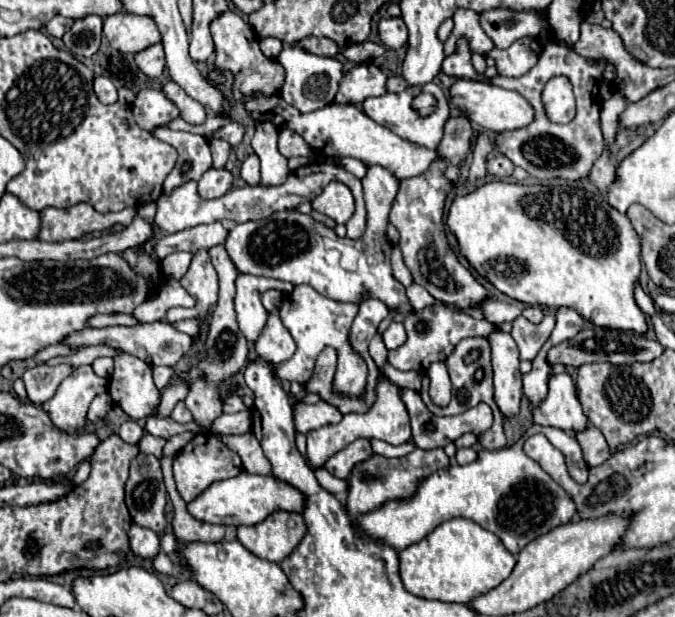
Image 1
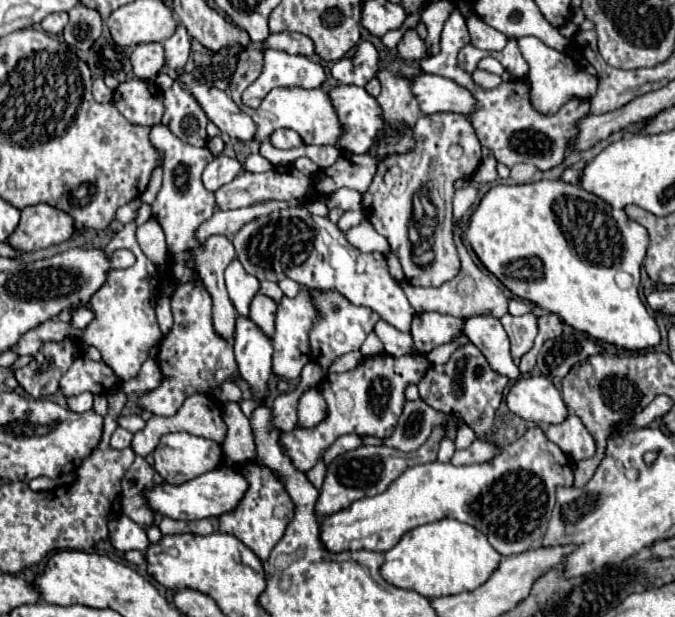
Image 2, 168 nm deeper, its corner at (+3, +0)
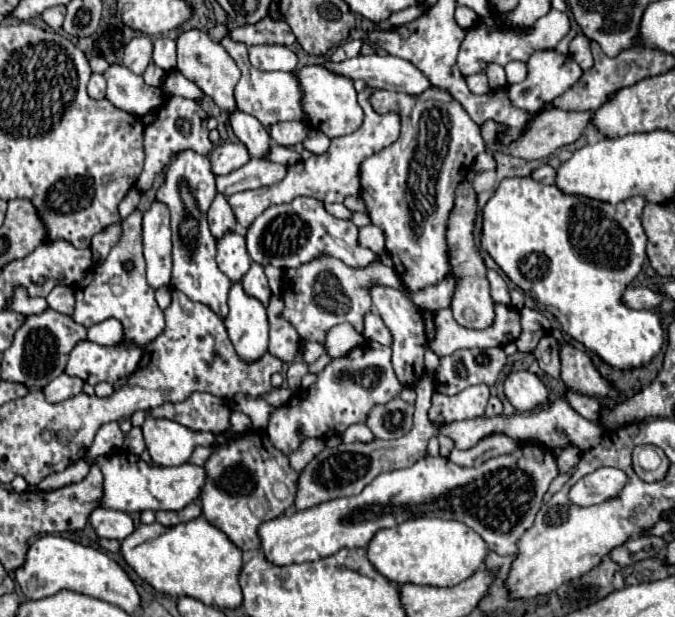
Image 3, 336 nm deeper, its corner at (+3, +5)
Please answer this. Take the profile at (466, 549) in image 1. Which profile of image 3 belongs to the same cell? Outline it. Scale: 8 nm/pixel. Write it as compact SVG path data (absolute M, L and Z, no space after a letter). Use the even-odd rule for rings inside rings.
M409 519L397 527L377 531L367 545L367 559L371 565L393 583L417 583L433 587L453 587L469 579L487 555L485 541L465 523L445 519Z

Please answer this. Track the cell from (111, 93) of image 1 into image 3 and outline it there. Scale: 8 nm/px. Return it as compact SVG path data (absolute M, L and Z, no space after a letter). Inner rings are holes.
M93 73L89 79L89 97L100 100L105 98L106 79L101 74Z

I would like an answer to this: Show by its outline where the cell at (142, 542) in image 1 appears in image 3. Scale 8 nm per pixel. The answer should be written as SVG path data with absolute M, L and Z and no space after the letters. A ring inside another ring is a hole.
M97 507L97 509L91 511L89 523L99 537L117 539L117 541L125 539L135 529L135 525L133 525L133 521L127 513L113 511L113 509L103 509L103 507Z

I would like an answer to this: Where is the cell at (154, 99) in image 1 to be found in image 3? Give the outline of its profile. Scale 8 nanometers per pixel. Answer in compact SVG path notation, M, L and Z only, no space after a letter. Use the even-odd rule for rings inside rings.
M109 65L103 75L107 79L107 99L117 109L143 117L147 111L159 109L165 103L165 95L159 87L149 87L143 77L123 65Z

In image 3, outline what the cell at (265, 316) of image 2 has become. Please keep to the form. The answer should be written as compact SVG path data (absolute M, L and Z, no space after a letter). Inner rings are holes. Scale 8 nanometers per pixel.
M251 263L251 269L243 275L241 283L243 283L243 289L245 289L249 295L257 297L263 305L269 303L271 289L269 289L269 285L267 285L267 277L265 277L263 267L261 267L259 263Z

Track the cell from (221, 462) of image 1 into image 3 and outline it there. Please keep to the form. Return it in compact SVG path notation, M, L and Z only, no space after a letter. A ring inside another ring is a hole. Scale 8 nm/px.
M151 413L145 415L141 431L153 463L161 467L187 463L197 445L213 445L215 439L211 433L197 433L177 421L157 419Z

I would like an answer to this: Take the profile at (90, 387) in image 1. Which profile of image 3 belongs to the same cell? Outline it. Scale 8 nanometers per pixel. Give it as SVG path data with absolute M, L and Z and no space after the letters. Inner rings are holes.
M85 339L73 347L65 373L79 377L92 386L104 381L115 383L121 377L129 377L137 369L141 355L143 349L131 343L105 347Z

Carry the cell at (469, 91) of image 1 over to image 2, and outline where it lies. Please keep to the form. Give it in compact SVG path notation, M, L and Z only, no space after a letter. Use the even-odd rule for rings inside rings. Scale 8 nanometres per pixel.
M421 74L419 78L411 78L411 84L423 114L457 112L463 116L471 116L477 110L477 100L473 92L449 78Z

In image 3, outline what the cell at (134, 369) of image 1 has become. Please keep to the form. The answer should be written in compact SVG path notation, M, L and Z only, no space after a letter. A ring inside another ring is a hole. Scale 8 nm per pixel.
M133 211L127 219L123 219L123 237L121 241L111 249L103 265L95 267L85 275L85 279L79 283L75 291L75 311L73 319L83 325L91 327L95 323L101 323L109 317L115 317L123 323L125 335L123 341L131 341L139 347L145 347L149 341L153 341L165 327L163 311L159 309L153 289L147 283L145 277L145 259L143 259L143 245L141 245L141 213ZM131 261L135 269L127 273L123 269L123 263Z

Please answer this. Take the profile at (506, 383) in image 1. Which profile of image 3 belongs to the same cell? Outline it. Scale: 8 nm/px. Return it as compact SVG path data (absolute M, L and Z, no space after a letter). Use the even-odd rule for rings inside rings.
M461 181L457 185L455 197L453 197L453 211L449 211L449 227L445 231L447 239L447 255L449 255L449 267L455 281L455 293L451 297L451 311L459 325L469 329L485 329L493 323L493 299L489 295L489 281L487 281L487 267L485 261L475 245L473 229L475 229L475 217L477 217L477 193L471 185L471 181Z

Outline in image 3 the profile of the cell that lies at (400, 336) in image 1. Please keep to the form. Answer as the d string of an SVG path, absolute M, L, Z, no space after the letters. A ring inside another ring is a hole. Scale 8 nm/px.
M369 311L369 315L365 315L363 319L363 337L369 341L377 341L381 345L391 345L393 341L389 329L385 327L383 319L375 311Z

